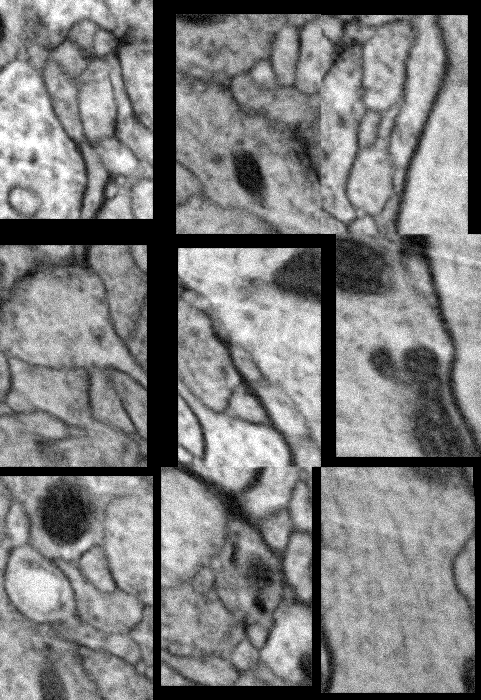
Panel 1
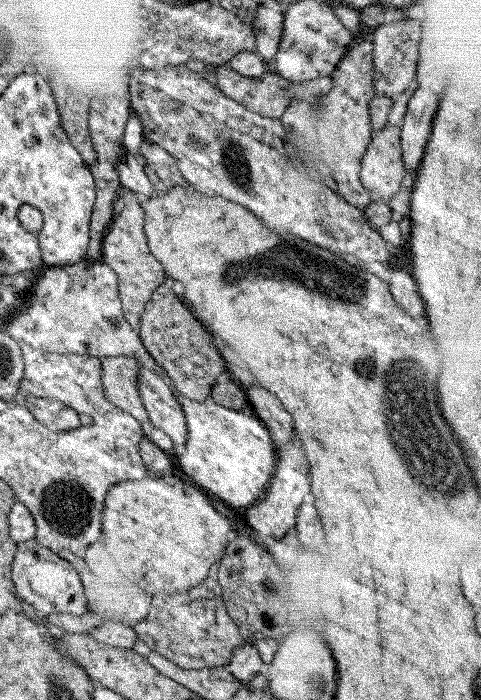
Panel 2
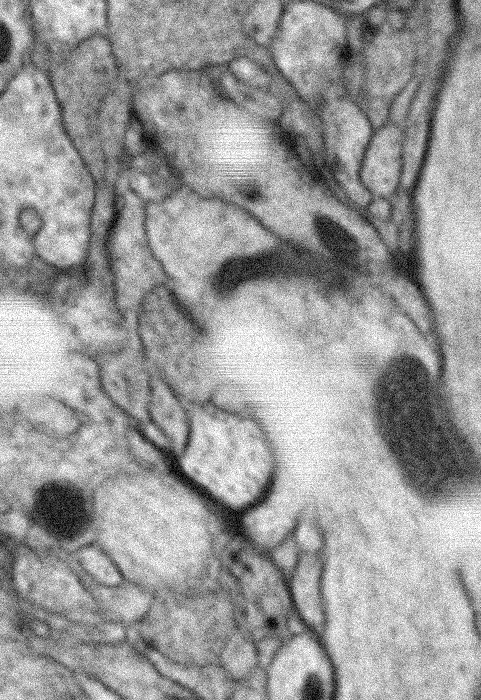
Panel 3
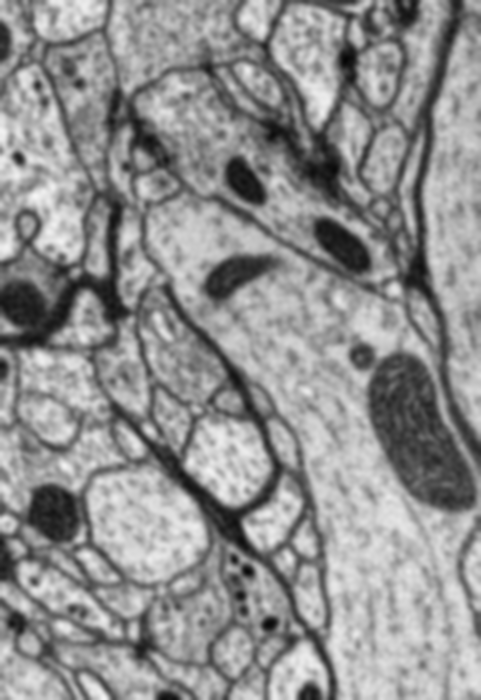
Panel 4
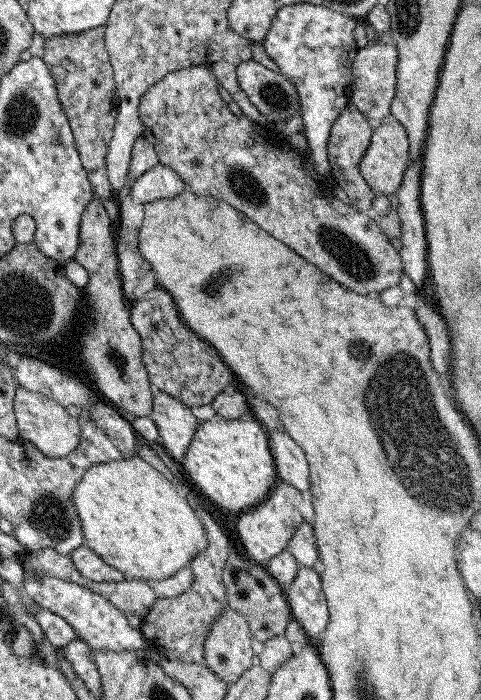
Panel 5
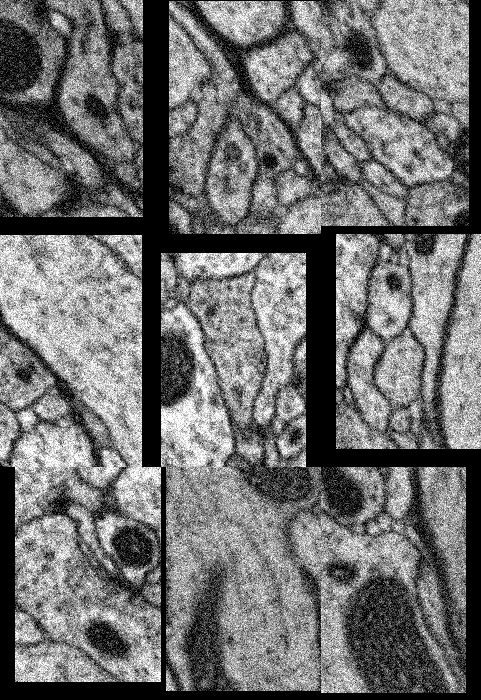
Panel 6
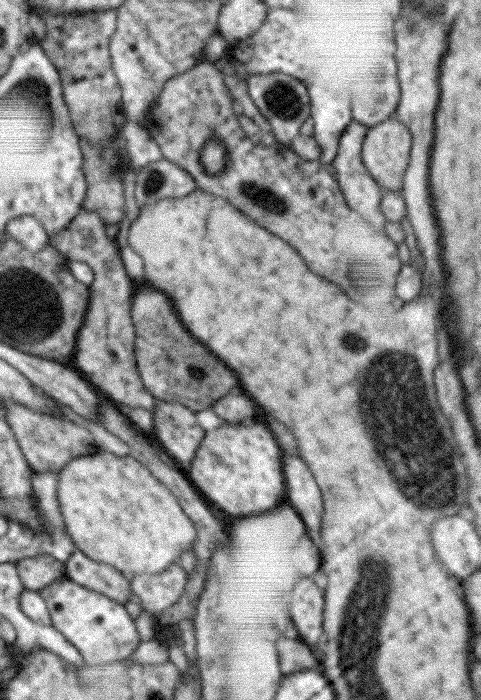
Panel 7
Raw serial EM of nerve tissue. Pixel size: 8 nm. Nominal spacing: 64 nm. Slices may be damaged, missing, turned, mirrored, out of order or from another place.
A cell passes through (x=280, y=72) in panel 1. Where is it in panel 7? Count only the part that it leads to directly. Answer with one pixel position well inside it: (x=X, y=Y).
(x=241, y=17)

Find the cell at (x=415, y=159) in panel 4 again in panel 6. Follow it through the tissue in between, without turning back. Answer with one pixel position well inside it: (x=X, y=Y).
(x=398, y=497)

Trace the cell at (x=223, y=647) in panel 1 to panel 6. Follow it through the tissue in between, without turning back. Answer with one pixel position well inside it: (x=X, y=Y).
(x=182, y=161)

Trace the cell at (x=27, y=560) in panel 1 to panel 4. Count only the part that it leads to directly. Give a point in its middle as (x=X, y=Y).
(x=61, y=597)

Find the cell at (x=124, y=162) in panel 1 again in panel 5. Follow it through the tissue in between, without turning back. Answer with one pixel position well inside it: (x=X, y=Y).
(x=159, y=181)

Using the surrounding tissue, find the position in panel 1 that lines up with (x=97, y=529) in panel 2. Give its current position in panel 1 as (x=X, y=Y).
(x=89, y=538)

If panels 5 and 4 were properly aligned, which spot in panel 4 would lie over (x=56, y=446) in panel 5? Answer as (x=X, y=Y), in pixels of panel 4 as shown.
(x=56, y=446)

